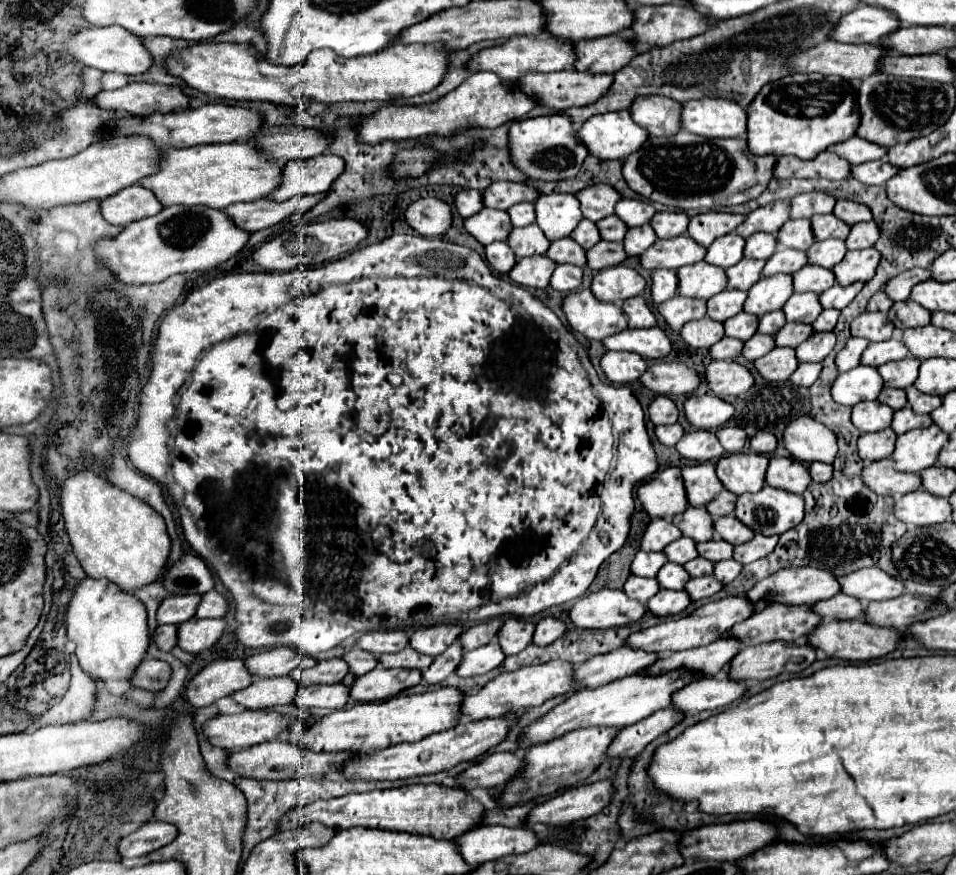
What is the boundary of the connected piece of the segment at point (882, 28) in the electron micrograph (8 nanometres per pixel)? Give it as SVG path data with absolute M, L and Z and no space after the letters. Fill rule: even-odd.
M860 5L854 11L846 13L838 25L830 31L830 37L854 37L854 39L832 39L832 41L854 41L854 43L880 43L882 37L890 35L898 25L890 13L882 13L882 9L870 9L868 5Z

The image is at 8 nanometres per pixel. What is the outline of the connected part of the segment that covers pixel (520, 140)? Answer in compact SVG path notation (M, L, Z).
M544 115L534 119L520 119L510 125L508 131L510 161L526 177L538 181L564 181L576 177L586 159L586 147L578 141L572 121L566 115Z

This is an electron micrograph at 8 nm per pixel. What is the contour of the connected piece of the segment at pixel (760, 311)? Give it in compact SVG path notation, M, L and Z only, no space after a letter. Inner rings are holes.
M772 275L762 277L756 285L750 287L748 297L744 301L744 311L752 315L764 315L776 309L782 309L782 305L792 295L792 277L790 275Z

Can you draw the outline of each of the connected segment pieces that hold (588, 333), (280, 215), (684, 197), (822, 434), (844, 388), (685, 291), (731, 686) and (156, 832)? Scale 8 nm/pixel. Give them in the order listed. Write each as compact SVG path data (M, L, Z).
M582 289L582 291L574 291L574 293L568 293L562 301L562 311L566 315L566 321L568 325L578 331L580 335L588 337L588 339L604 339L608 335L614 335L614 333L620 333L622 329L626 329L626 315L620 311L620 307L616 307L614 303L602 303L602 301L596 301L596 297L592 297L590 289Z
M308 195L308 197L294 197L282 203L276 201L266 201L266 199L258 199L258 201L250 201L250 203L234 203L230 207L226 207L226 215L232 219L232 223L248 233L272 227L276 223L280 223L282 219L286 219L288 215L298 211L308 211L312 209L324 195Z
M678 131L670 137L648 137L644 145L624 159L622 175L628 187L656 203L666 205L668 209L716 209L726 205L740 205L750 199L756 199L772 179L776 157L754 157L746 151L746 139L708 139L694 133Z
M808 415L790 421L782 433L782 441L794 459L806 463L832 463L838 453L834 431Z
M854 367L846 373L840 373L832 387L832 399L838 405L854 407L860 401L874 401L878 393L882 391L882 379L878 377L878 371L874 367Z
M698 261L678 269L678 295L710 299L726 287L726 273L716 265Z
M728 677L720 679L698 679L682 689L674 691L672 695L672 709L690 715L700 713L704 709L718 709L734 703L746 691L744 683L730 681Z
M152 818L148 823L144 823L142 827L138 827L136 831L132 831L130 835L126 835L120 843L118 843L118 853L122 857L142 857L148 855L168 843L174 841L176 837L176 827L170 823L162 823Z

